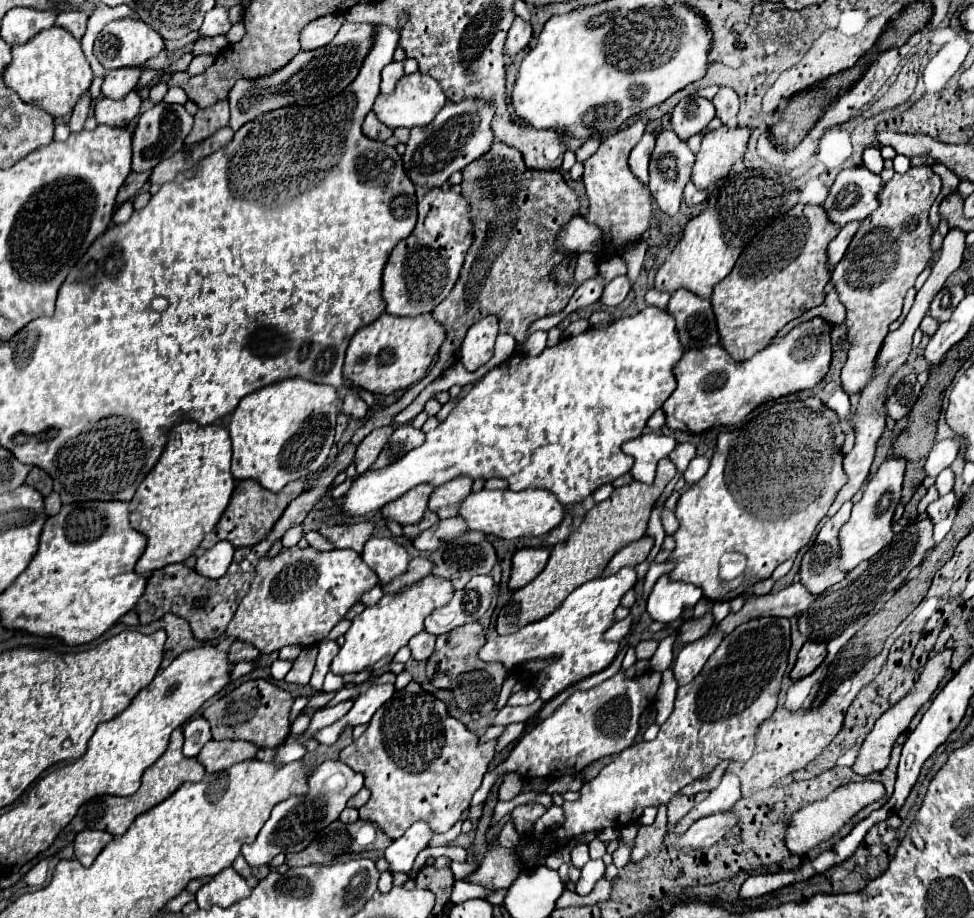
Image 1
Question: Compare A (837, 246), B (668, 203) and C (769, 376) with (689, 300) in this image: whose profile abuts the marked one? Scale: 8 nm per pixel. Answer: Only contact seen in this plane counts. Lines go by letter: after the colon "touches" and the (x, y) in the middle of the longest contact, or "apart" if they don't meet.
A: apart
B: apart
C: touches (701, 347)

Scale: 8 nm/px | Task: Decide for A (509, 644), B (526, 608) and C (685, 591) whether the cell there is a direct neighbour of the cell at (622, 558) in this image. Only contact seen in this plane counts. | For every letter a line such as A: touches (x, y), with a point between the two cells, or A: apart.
A: touches (618, 571)
B: touches (618, 551)
C: apart

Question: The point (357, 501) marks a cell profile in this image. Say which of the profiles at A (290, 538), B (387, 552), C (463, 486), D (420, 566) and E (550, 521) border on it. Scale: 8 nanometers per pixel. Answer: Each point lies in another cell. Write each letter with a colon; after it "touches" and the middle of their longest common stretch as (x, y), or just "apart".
A: apart
B: apart
C: touches (454, 478)
D: apart
E: touches (542, 489)

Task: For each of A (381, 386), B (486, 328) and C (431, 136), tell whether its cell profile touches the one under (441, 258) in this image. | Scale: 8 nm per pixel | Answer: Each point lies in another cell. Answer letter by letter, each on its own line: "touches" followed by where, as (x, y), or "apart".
A: touches (407, 315)
B: apart
C: touches (428, 186)

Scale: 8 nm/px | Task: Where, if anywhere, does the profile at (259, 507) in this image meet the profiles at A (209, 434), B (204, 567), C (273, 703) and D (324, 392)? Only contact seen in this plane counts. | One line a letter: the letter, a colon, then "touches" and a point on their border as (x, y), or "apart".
A: touches (227, 505)
B: touches (229, 542)
C: apart
D: touches (266, 487)

